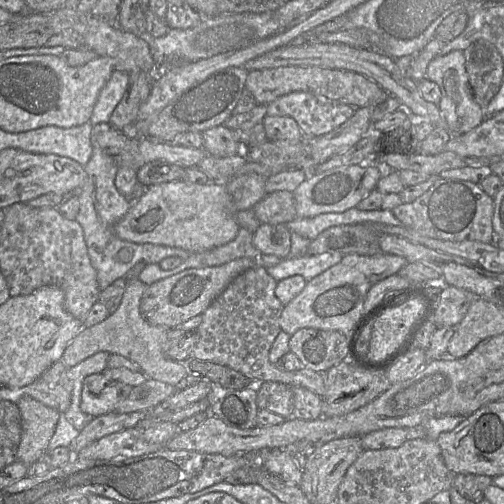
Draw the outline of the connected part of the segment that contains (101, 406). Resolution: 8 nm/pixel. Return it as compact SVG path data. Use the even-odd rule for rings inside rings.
M104 373L89 375L83 381L80 408L92 417L112 413L132 388L107 377Z

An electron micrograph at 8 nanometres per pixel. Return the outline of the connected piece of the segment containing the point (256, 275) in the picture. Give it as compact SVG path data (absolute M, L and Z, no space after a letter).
M263 266L250 268L235 277L201 314L202 321L197 328L199 339L192 358L227 366L255 383L280 382L309 389L322 397L325 392L323 373L306 367L286 371L269 360L270 348L281 331L279 320L284 308L275 296L276 284Z

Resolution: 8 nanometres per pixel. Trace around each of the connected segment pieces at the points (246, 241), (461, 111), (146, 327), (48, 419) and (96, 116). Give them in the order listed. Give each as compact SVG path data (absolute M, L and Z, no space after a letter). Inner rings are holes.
M239 227L236 237L230 242L203 252L203 267L219 266L238 258L255 258L261 260L261 252L252 242L253 233Z
M452 51L444 56L433 58L427 67L426 79L436 83L440 88L441 100L438 109L453 135L466 134L484 121L486 118L484 109L474 99L462 51Z
M129 278L118 308L102 322L83 327L65 348L61 361L70 368L97 352L120 354L139 364L147 378L175 386L187 375L186 369L181 362L167 359L162 353L168 329L151 325L142 317L140 301L145 288L146 286L138 278Z
M30 396L22 397L16 405L20 411L22 428L16 461L30 466L41 460L47 451L57 426L59 411Z
M114 70L110 79L101 89L89 122L95 126L109 122L116 106L122 99L129 83L129 74Z

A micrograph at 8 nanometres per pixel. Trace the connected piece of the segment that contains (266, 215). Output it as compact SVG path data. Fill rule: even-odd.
M286 190L267 194L252 210L260 224L286 224L297 218L294 195Z

